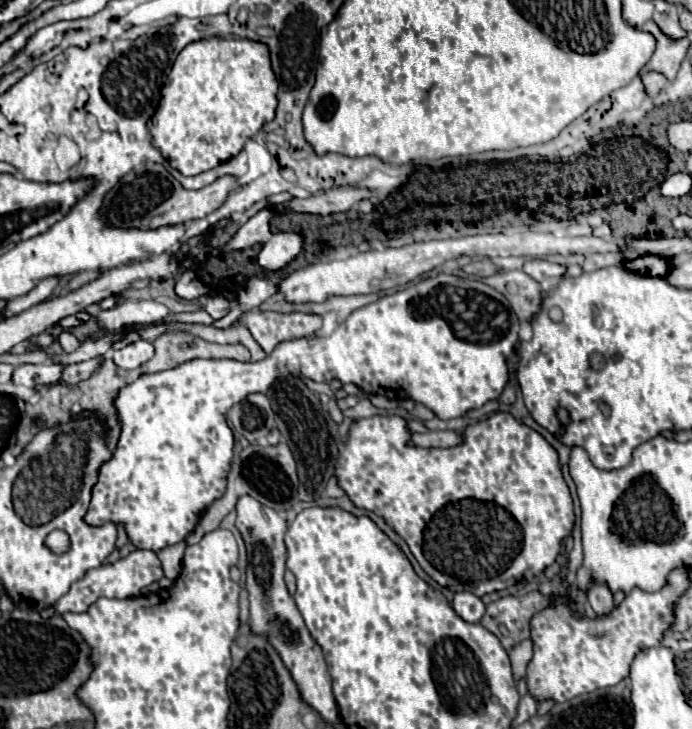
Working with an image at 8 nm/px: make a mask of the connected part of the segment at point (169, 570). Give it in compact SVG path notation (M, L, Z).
M178 542L178 544L172 544L170 548L164 548L162 552L158 552L158 558L162 562L166 578L178 578L180 576L184 550L186 550L186 542Z

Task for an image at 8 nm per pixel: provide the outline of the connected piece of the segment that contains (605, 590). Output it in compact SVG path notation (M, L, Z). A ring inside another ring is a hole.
M594 584L592 588L588 588L588 602L592 606L592 610L598 616L608 614L614 608L614 600L612 600L612 592L606 584Z

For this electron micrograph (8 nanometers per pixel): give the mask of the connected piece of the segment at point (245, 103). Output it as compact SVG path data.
M208 38L188 44L178 54L178 60L174 62L162 88L160 106L148 120L152 144L162 152L168 164L182 176L198 176L206 170L212 170L220 162L226 162L232 156L236 156L266 122L274 120L276 90L278 82L270 66L268 48L264 44L242 38L234 40Z

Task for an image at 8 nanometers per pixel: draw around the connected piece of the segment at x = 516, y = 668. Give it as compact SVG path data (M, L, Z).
M522 640L510 650L510 662L516 680L520 680L526 674L526 666L530 660L532 660L532 640Z

